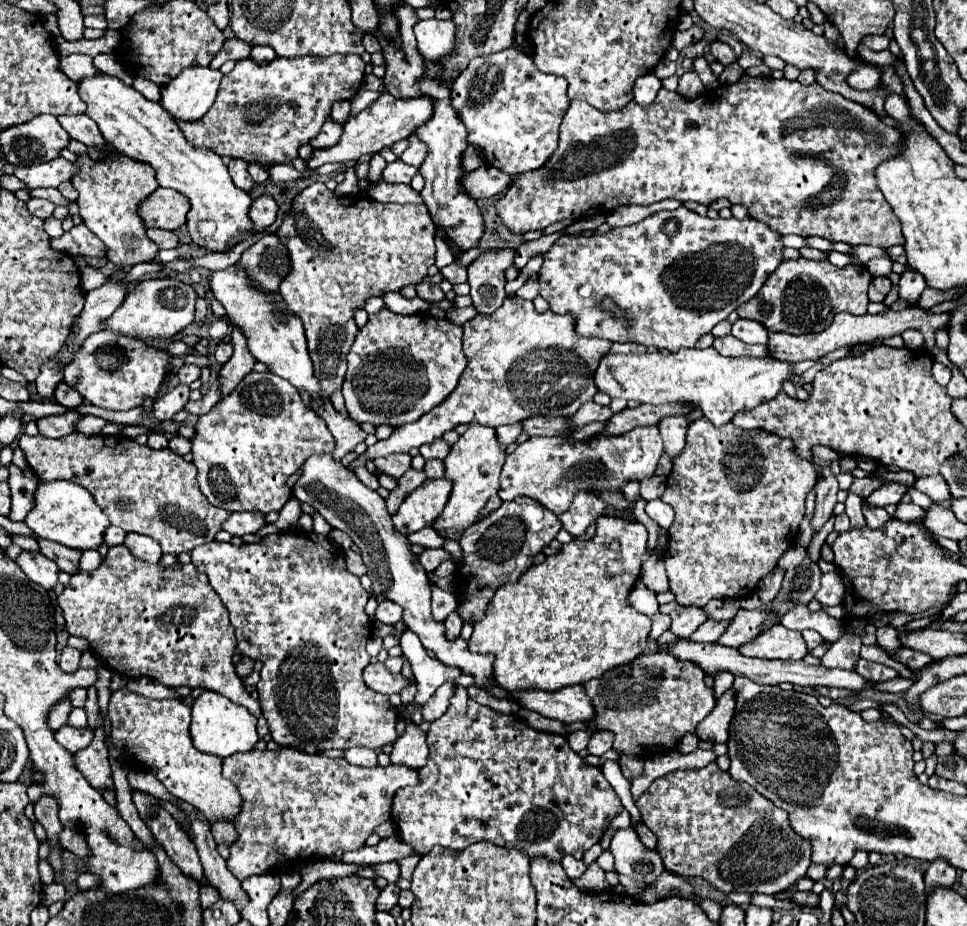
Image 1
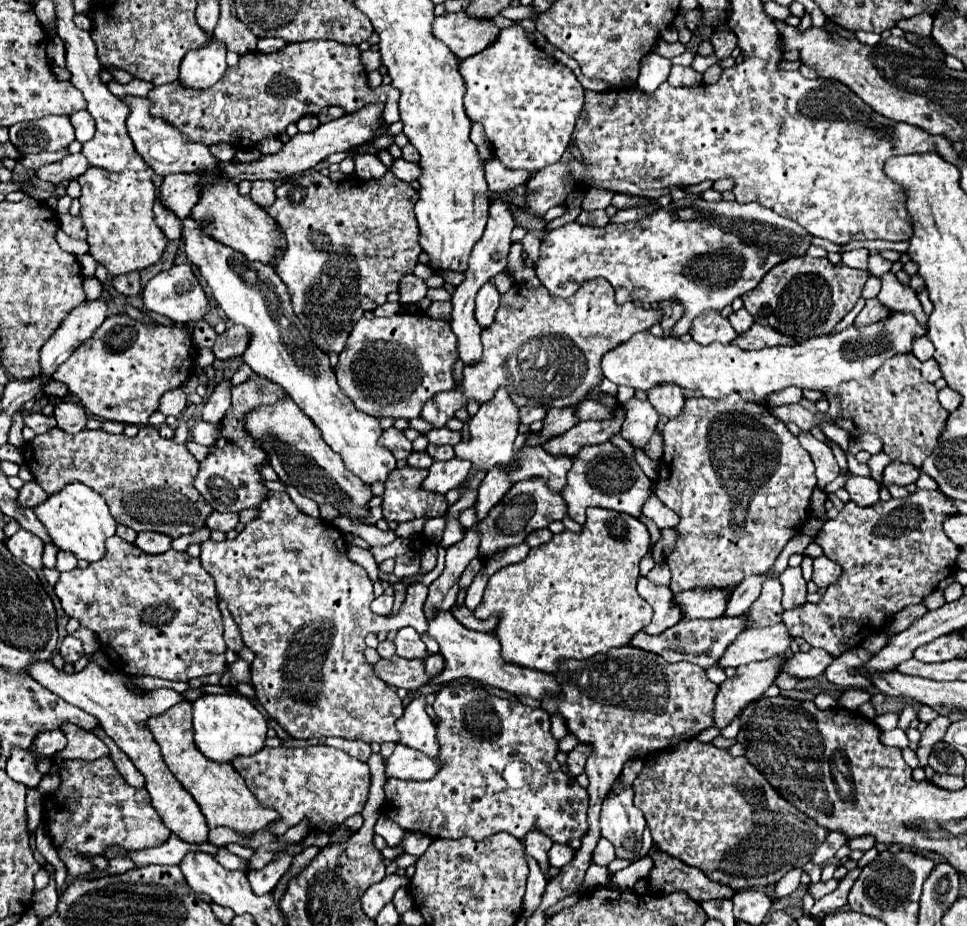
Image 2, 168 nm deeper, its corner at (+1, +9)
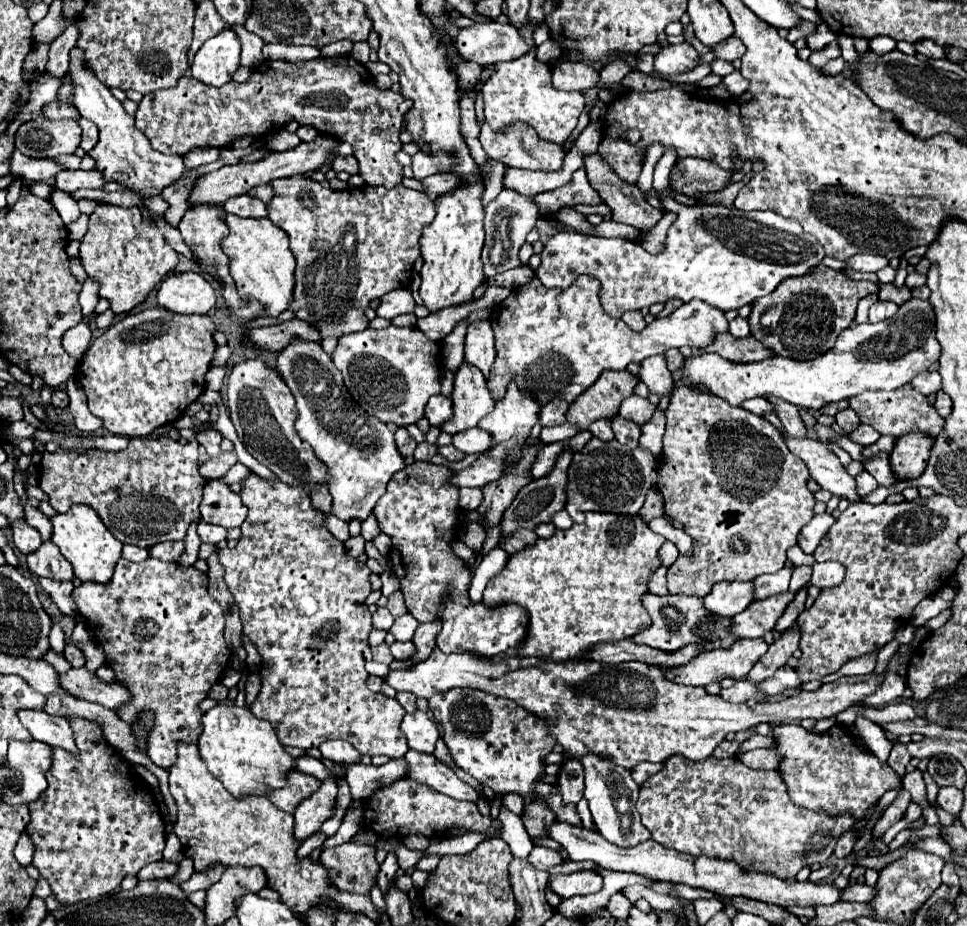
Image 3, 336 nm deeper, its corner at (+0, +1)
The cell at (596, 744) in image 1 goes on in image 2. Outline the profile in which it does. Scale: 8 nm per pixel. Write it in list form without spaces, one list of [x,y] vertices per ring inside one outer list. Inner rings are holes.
[[[576,746],[570,754],[568,754],[568,760],[566,760],[566,766],[568,766],[568,776],[576,778],[584,772],[584,758],[588,756],[588,746]]]

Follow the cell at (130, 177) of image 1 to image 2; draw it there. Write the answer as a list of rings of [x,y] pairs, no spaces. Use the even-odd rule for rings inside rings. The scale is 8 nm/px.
[[[94,166],[88,174],[78,178],[82,186],[82,212],[80,218],[88,232],[90,256],[102,264],[110,276],[128,274],[134,270],[146,270],[156,264],[166,250],[166,236],[154,222],[152,204],[156,198],[156,186],[152,184],[152,170],[146,172],[106,172]]]

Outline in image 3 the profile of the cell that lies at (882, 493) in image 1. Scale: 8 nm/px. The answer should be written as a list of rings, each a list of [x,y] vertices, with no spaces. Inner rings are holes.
[[[907,434],[895,442],[891,452],[891,466],[899,480],[915,482],[929,460],[929,450],[933,440],[925,434]]]

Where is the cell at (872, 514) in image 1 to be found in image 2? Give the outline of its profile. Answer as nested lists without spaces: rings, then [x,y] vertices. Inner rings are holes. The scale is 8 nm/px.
[[[840,470],[840,474],[846,476],[846,492],[850,494],[850,500],[856,502],[858,506],[872,506],[878,502],[878,490],[880,486],[872,478],[856,476],[850,470]]]

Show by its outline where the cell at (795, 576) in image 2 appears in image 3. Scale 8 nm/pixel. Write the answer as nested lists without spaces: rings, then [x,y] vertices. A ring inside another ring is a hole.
[[[799,566],[793,570],[793,576],[791,576],[791,584],[789,584],[789,592],[797,592],[801,586],[809,584],[809,578],[811,578],[811,566]]]

